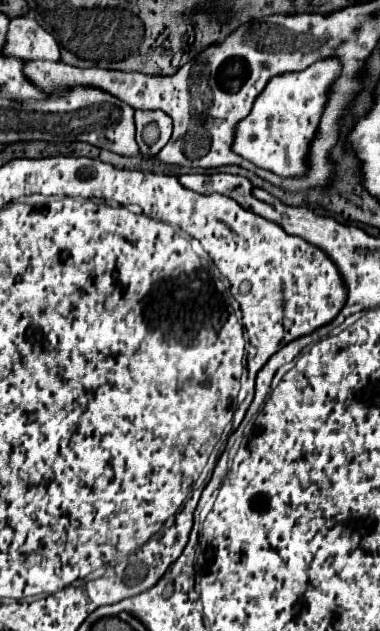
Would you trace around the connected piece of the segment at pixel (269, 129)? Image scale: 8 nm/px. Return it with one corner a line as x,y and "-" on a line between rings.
325,59
311,67
319,67
319,69
307,67
305,71
299,73
285,73
273,77
267,83
265,91
257,97
247,121
239,123
235,129
235,141
233,141
235,153
249,159
261,169
269,169
283,177
293,177
293,175
299,177
307,171
305,165
307,149
313,139
315,127
319,125
319,117
323,113
329,87
335,75
339,75
341,65
337,59

